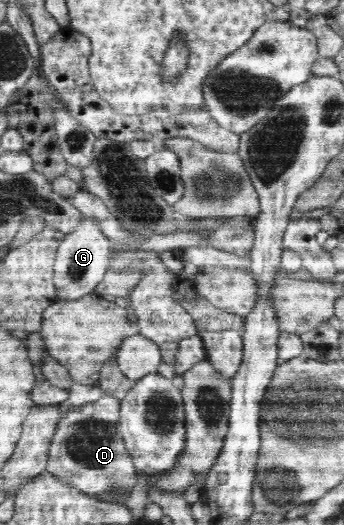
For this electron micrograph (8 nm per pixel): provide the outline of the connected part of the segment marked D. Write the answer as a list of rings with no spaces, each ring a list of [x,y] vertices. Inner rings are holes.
[[[104,394],[97,401],[69,409],[57,423],[49,447],[49,461],[47,461],[46,471],[53,474],[59,482],[73,486],[83,493],[93,495],[103,502],[125,503],[131,489],[136,485],[137,473],[133,458],[126,451],[126,446],[119,434],[119,419],[120,400],[112,395]],[[113,488],[121,488],[121,490],[125,490],[125,493],[121,493],[119,499],[114,499],[112,497]]]

